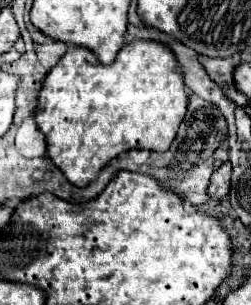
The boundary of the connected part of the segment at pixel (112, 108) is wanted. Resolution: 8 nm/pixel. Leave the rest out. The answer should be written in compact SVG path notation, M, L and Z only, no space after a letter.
M135 39L125 43L111 65L101 65L87 47L71 45L45 77L35 121L47 139L47 155L53 159L53 163L67 175L67 179L71 179L71 183L85 187L91 183L91 179L95 179L99 169L121 151L135 147L167 151L187 113L187 101L189 97L185 93L183 71L173 51L169 51L169 47L161 41Z

